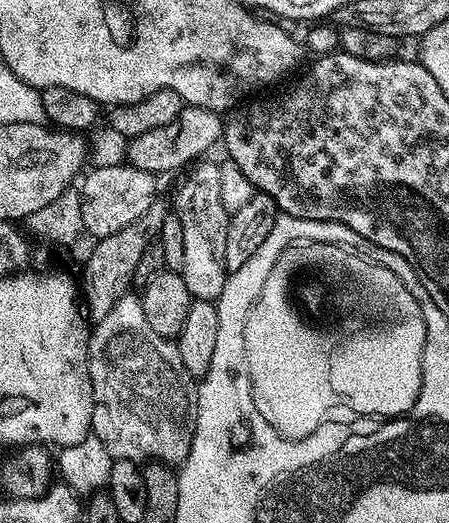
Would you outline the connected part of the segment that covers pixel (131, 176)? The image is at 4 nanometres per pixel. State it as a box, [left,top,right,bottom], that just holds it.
[79,162,158,238]

